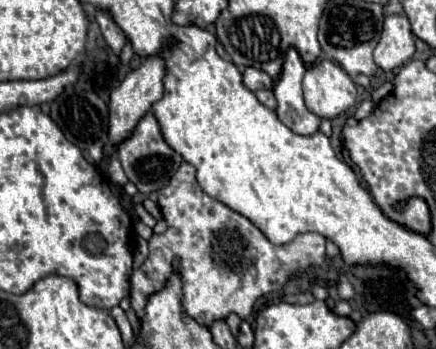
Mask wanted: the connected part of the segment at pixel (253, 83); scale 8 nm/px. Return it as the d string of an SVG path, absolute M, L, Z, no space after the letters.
M245 67L243 69L243 83L247 89L257 91L257 89L271 89L273 87L273 79L261 71L261 69L253 69L253 67Z

